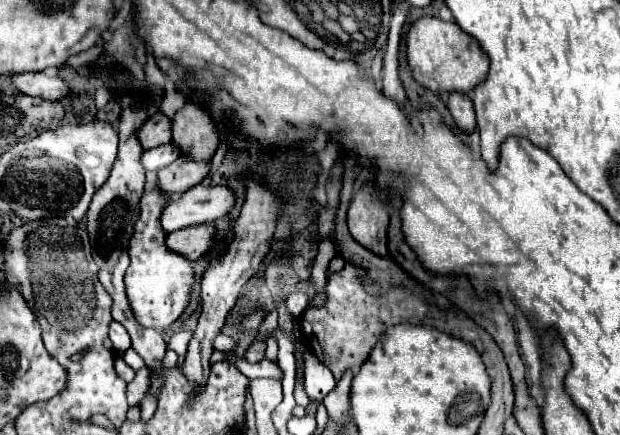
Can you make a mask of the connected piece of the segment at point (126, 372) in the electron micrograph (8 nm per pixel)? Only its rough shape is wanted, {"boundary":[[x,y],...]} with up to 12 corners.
{"boundary":[[120,356],[116,358],[116,372],[124,382],[136,374]]}

